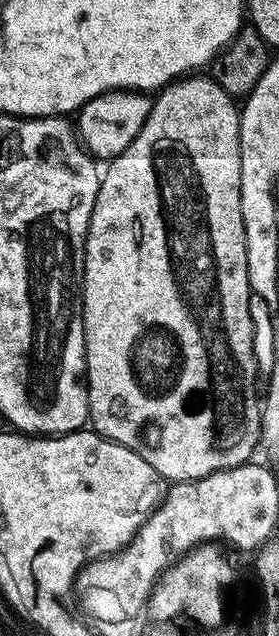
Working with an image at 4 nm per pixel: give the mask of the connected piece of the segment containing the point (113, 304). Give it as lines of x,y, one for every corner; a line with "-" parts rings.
190,74
185,78
175,81
173,84
167,84
165,88
157,93
156,99
151,103
150,113
136,138
119,156
114,157
105,165
98,181
98,193
96,202
92,210
92,218
88,226
86,235
86,249
84,250
84,274
82,275
82,321
84,322
84,338
86,339
86,389
88,390
88,402
90,403
89,423
93,431
99,432
106,439
116,442
120,446
128,446
152,470
156,470
167,482
181,482
184,480
199,480
208,474
216,474
222,470
235,468
241,464
247,463
254,452
254,447
259,447
262,439
262,405
260,403
260,380
258,384
258,356
254,353
254,316
250,313
250,304
252,305
252,293
250,283
248,282
248,254
244,246
244,218
240,214
240,115
239,105
235,97
230,96
213,78
206,74

